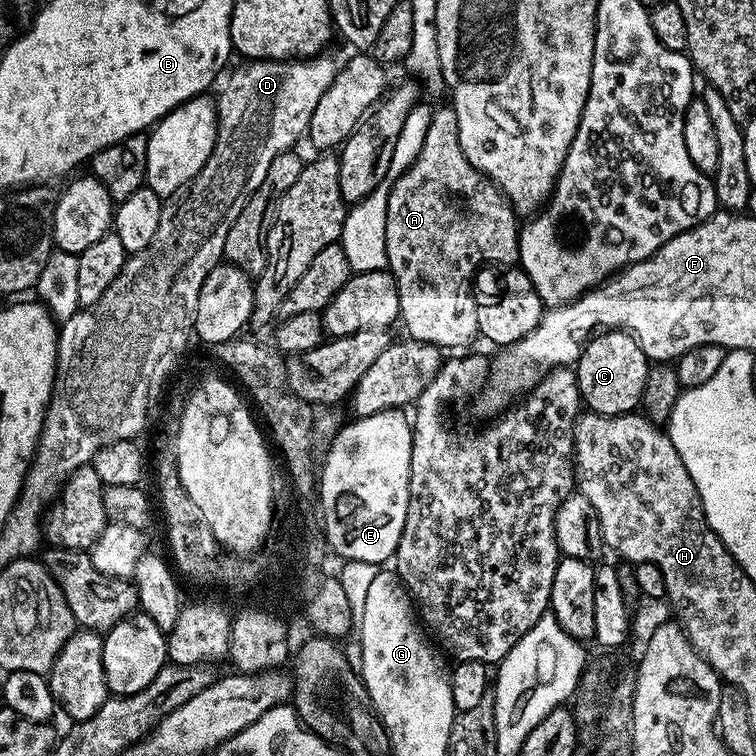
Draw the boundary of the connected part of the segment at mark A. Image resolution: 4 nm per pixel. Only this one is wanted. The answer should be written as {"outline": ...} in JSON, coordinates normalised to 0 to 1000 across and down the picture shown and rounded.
{"outline":[[[597,140],[578,142],[573,147],[550,213],[517,239],[508,308],[512,358],[524,369],[529,401],[526,423],[530,430],[534,427],[540,438],[536,440],[544,448],[575,455],[583,463],[618,462],[614,459],[632,444],[632,397],[624,393],[624,364],[630,353],[644,344],[657,344],[665,352],[681,351],[688,336],[688,310],[685,287],[671,262],[651,238],[622,220],[616,204],[611,204],[606,188],[606,156]]]}

